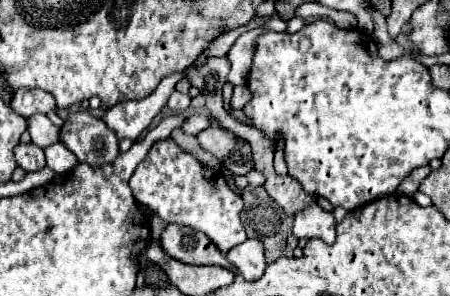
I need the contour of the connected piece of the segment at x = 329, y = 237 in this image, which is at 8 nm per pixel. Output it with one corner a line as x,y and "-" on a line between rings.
310,205
304,211
296,213
292,235
296,239
312,239
318,237
324,243
334,243
336,223
332,213
326,213
320,205

